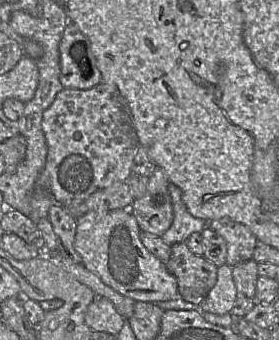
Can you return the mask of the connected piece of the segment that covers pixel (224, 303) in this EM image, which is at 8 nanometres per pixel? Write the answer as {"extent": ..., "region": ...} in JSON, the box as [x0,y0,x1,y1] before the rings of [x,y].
{"extent":[199,265,237,315],"region":[[[223,265],[218,267],[216,284],[199,305],[199,308],[217,315],[228,314],[234,306],[236,296],[237,291],[232,279],[232,268]]]}

